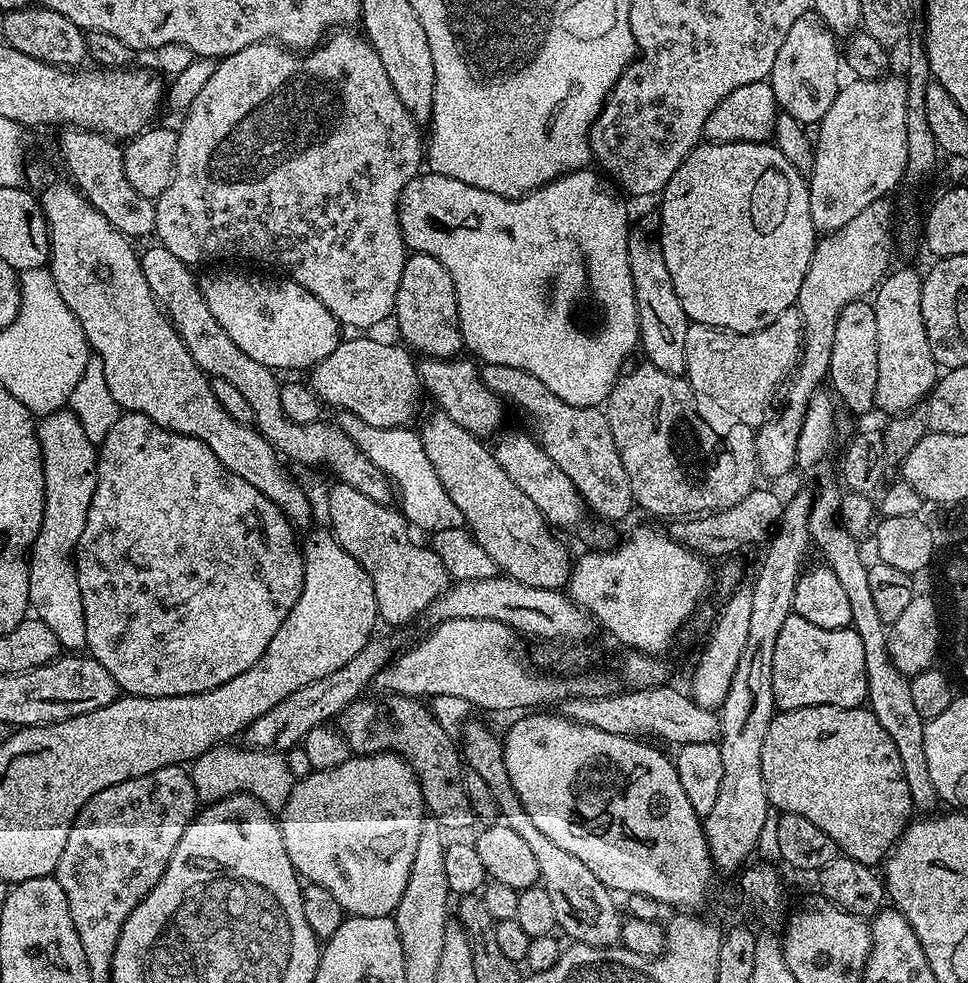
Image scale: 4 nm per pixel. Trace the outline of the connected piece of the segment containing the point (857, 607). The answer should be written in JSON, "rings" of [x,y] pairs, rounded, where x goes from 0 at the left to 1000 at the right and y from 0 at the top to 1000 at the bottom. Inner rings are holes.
{"rings":[[[851,492],[847,502],[839,505],[839,519],[835,532],[835,544],[838,552],[851,565],[850,573],[866,588],[879,615],[879,639],[890,649],[890,662],[895,665],[895,690],[897,691],[896,719],[907,730],[907,739],[919,747],[919,755],[932,771],[932,787],[936,787],[936,800],[940,800],[940,812],[943,823],[955,828],[968,825],[967,818],[972,817],[969,804],[961,792],[961,782],[957,776],[956,733],[948,726],[940,707],[939,689],[933,688],[924,678],[917,664],[917,639],[911,633],[907,621],[903,617],[903,608],[899,605],[898,575],[888,567],[889,554],[868,534],[869,497],[860,492]]]}

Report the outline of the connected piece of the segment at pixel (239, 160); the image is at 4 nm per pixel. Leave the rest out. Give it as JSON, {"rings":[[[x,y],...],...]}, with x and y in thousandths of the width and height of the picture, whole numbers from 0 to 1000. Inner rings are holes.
{"rings":[[[347,31],[325,49],[313,55],[284,43],[254,47],[254,51],[246,51],[246,55],[232,57],[224,64],[221,75],[217,75],[217,83],[209,87],[205,100],[200,100],[193,114],[189,115],[188,122],[190,127],[185,127],[184,130],[180,181],[176,189],[171,189],[171,193],[167,193],[167,197],[159,204],[159,240],[160,243],[165,243],[162,244],[164,251],[176,254],[180,262],[195,271],[219,269],[222,264],[261,264],[264,269],[278,269],[289,276],[286,278],[320,295],[320,299],[324,299],[324,303],[329,303],[329,307],[333,307],[333,311],[337,311],[337,315],[341,315],[341,319],[345,319],[345,323],[356,335],[384,336],[380,334],[395,329],[400,321],[402,325],[408,318],[411,287],[415,287],[419,263],[419,249],[411,222],[411,205],[417,190],[429,179],[435,178],[440,151],[437,145],[434,148],[435,131],[419,112],[419,108],[415,108],[415,100],[407,96],[403,79],[399,79],[395,59],[390,59],[390,55],[375,36],[367,37],[364,31]]]}

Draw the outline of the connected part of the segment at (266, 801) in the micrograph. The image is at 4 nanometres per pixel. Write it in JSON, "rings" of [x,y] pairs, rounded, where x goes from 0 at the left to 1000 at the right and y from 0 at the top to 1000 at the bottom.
{"rings":[[[224,759],[213,763],[204,773],[197,774],[196,788],[200,796],[204,811],[212,819],[221,818],[225,814],[232,814],[235,810],[260,810],[271,816],[278,824],[292,824],[302,807],[304,788],[298,782],[292,768],[249,759]]]}

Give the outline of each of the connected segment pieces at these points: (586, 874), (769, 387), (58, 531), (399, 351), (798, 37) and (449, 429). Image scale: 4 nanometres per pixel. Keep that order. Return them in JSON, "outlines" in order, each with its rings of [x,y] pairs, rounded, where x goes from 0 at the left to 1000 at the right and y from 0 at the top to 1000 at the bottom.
{"outlines":[[[[488,732],[480,739],[479,750],[474,750],[473,757],[477,762],[477,773],[481,780],[490,783],[490,787],[495,787],[502,795],[502,800],[506,800],[506,808],[512,817],[515,833],[524,842],[532,844],[552,869],[558,890],[556,899],[564,905],[564,910],[568,914],[575,945],[580,949],[583,947],[588,952],[588,957],[597,960],[615,964],[639,961],[643,928],[638,923],[637,913],[631,903],[614,893],[614,888],[601,876],[585,869],[581,861],[575,861],[569,852],[560,848],[560,844],[556,844],[556,840],[552,840],[552,832],[543,828],[527,796],[527,789],[523,787],[521,758],[518,752],[513,749],[511,751],[504,742]]],[[[822,312],[812,315],[800,323],[793,334],[782,338],[749,338],[747,334],[712,329],[709,336],[709,386],[720,404],[737,407],[750,422],[757,423],[757,428],[784,436],[794,426],[793,414],[798,411],[798,402],[805,397],[810,386],[811,390],[819,381],[830,353],[831,329]]],[[[69,414],[54,419],[38,430],[37,445],[43,458],[45,479],[45,522],[43,535],[29,567],[29,612],[36,630],[48,633],[63,658],[68,661],[83,661],[89,656],[89,625],[85,621],[85,600],[81,600],[79,583],[79,556],[85,547],[85,535],[89,535],[89,523],[97,507],[99,493],[99,465],[101,456],[89,444],[85,430]]],[[[380,340],[365,342],[368,342],[365,346],[352,345],[351,351],[321,374],[322,398],[338,414],[340,411],[346,417],[366,421],[387,435],[425,432],[436,404],[434,376],[427,359],[412,349],[396,350],[393,346],[383,346]]],[[[837,10],[824,18],[820,26],[816,26],[816,35],[812,35],[812,43],[808,43],[804,59],[800,59],[800,71],[795,78],[800,100],[808,113],[824,120],[824,124],[847,124],[868,95],[870,53],[867,48],[864,50],[864,44],[865,38],[851,24],[848,16]]],[[[447,418],[447,423],[439,429],[438,435],[433,436],[436,446],[436,454],[440,454],[440,466],[444,466],[444,474],[448,474],[448,482],[452,482],[452,487],[457,494],[461,494],[461,503],[465,503],[469,515],[477,519],[479,531],[488,546],[510,568],[513,579],[520,585],[531,588],[535,592],[543,592],[543,596],[556,596],[557,598],[582,599],[591,586],[592,567],[587,567],[587,562],[583,558],[583,553],[577,549],[575,542],[571,540],[562,524],[527,490],[527,482],[514,474],[507,455],[504,456],[499,447],[473,433],[469,425],[465,425],[460,419]]]]}

